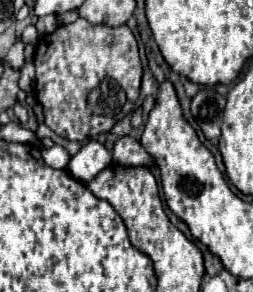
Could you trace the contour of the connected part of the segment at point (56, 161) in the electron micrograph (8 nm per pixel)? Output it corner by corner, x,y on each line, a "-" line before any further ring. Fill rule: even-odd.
37,140
35,144
39,146
39,150
41,150
41,156
43,156
45,164
49,164
51,168
65,168
65,164
69,162
69,154
67,154
67,150
65,150
65,148
61,148
61,146
45,148
41,140

